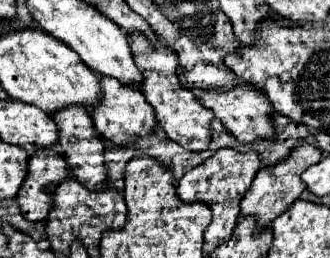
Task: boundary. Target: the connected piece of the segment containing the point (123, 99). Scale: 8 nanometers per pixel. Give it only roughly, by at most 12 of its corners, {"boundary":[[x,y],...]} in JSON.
{"boundary":[[107,75],[91,109],[99,135],[123,145],[153,131],[139,89]]}

